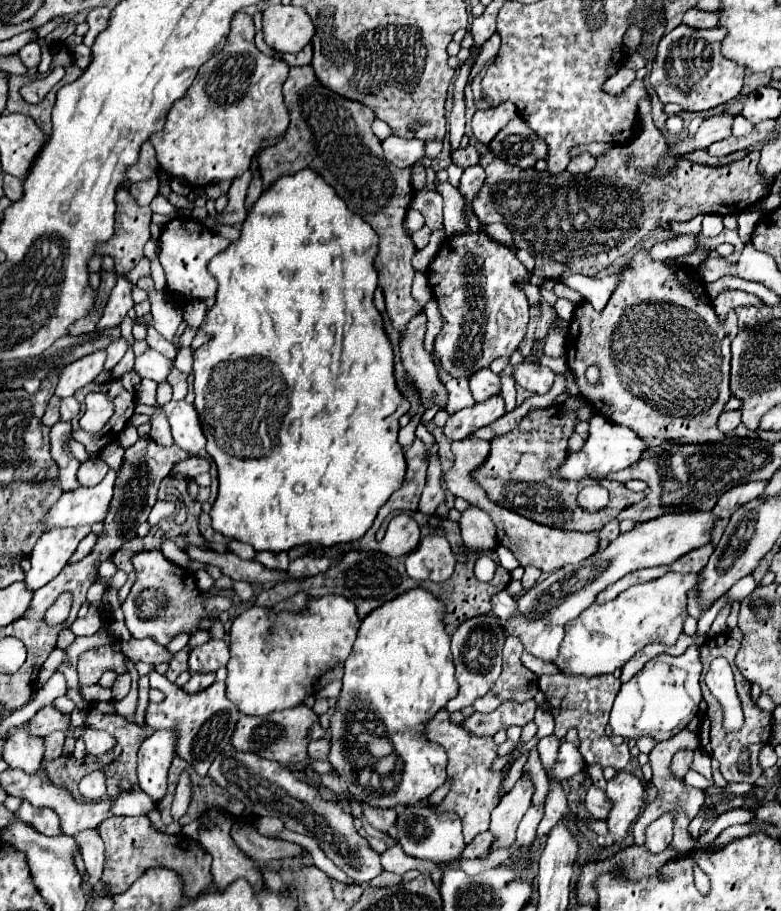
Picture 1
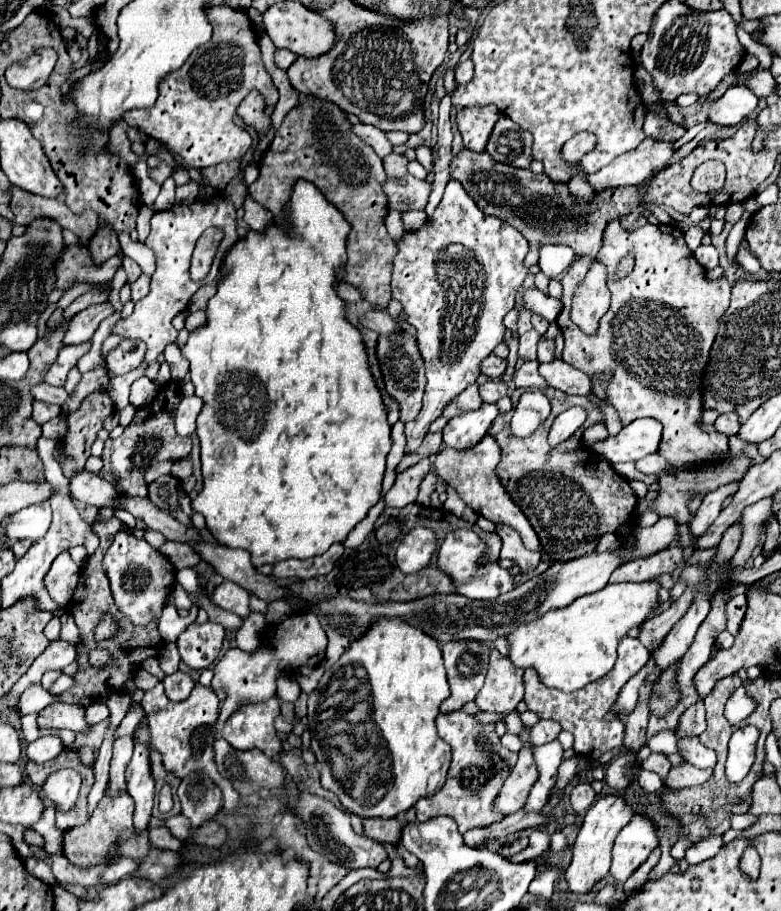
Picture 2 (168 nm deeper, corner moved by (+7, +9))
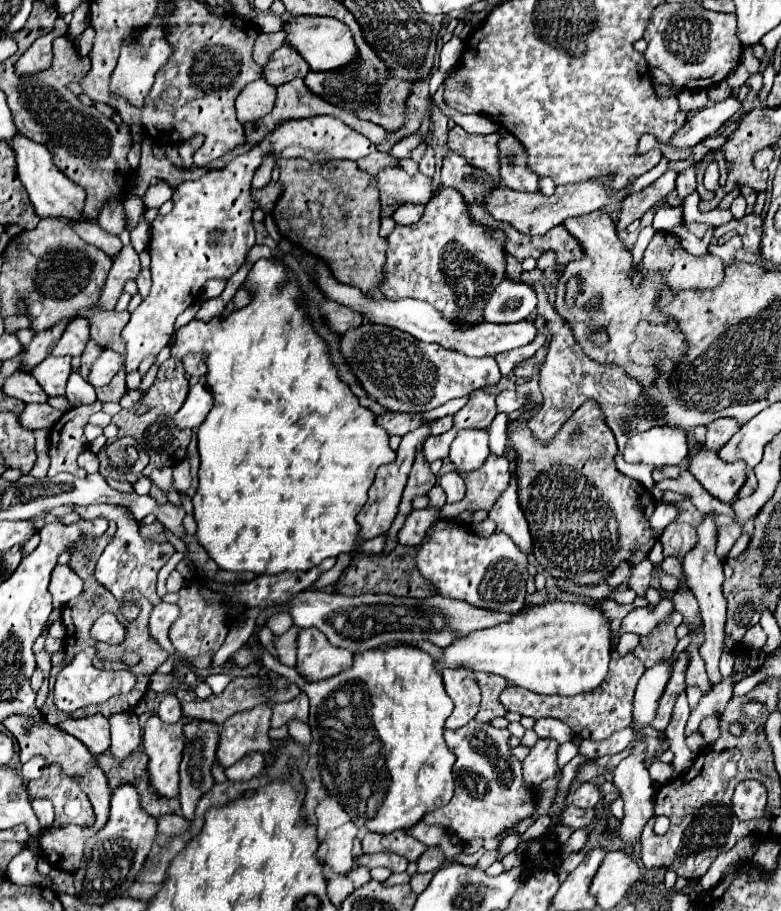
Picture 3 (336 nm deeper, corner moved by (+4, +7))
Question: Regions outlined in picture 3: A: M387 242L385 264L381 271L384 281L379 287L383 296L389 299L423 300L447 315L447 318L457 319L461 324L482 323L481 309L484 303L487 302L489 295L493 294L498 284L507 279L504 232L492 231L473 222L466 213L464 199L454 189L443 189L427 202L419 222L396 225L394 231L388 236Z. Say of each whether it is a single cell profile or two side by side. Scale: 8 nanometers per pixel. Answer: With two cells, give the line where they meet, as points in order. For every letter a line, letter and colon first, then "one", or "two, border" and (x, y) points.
A: one

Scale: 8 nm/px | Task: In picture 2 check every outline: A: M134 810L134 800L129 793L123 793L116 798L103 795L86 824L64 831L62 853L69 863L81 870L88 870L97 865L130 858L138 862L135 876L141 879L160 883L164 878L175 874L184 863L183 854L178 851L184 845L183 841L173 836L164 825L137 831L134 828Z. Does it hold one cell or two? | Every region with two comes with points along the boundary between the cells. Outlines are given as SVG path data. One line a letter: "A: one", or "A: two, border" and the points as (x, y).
A: two, border (149, 829), (149, 840), (157, 848), (177, 851)

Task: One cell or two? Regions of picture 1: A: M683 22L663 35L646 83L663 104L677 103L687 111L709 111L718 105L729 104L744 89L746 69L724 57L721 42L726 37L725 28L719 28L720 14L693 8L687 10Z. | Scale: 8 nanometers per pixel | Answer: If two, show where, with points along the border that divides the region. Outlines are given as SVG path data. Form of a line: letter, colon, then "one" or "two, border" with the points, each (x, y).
A: two, border (682, 22), (694, 28), (718, 27)

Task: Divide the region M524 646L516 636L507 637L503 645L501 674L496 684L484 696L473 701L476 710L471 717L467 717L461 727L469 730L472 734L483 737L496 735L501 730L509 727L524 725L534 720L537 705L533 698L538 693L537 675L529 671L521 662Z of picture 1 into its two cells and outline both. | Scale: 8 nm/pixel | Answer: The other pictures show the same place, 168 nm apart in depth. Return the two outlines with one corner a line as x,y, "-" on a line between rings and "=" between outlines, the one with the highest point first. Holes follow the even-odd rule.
507,637
503,645
500,677
488,693
473,701
476,712
490,713
498,709
504,701
524,703
533,700
539,690
537,675
521,662
524,651
518,637
=
534,700
524,701
524,703
504,701
498,709
490,713
473,713
471,717
464,720
461,727
465,727
478,737
493,736
501,730
508,730
509,727
523,728
534,720
536,707

